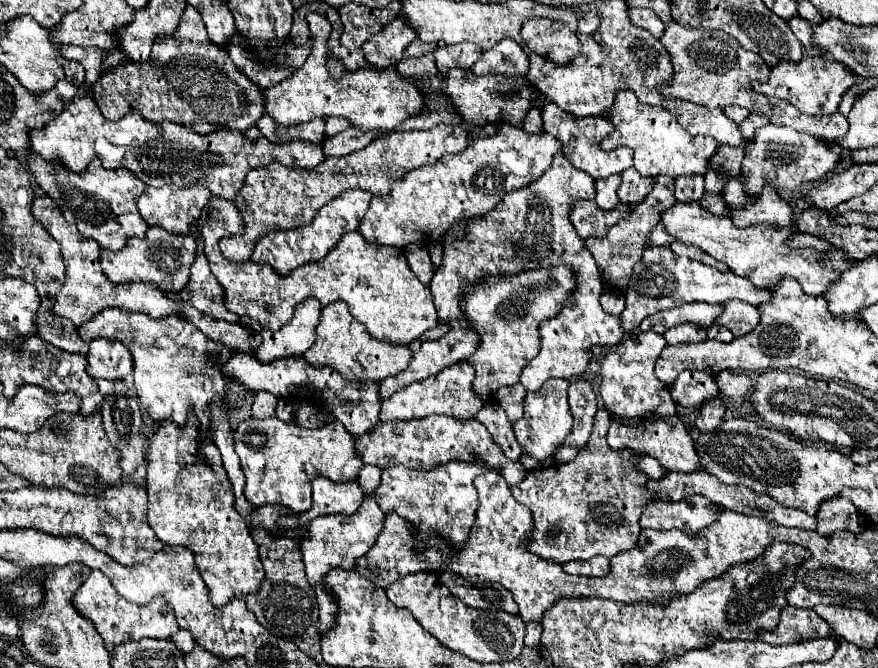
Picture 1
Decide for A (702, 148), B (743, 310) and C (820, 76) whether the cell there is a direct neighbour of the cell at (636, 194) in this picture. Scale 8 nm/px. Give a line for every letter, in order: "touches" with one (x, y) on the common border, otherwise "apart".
A: touches (642, 174)
B: apart
C: apart

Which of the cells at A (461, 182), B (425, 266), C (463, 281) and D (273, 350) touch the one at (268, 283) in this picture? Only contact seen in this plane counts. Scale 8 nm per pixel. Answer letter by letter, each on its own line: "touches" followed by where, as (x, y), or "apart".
A: touches (378, 242)
B: touches (412, 270)
C: touches (434, 304)
D: touches (293, 312)

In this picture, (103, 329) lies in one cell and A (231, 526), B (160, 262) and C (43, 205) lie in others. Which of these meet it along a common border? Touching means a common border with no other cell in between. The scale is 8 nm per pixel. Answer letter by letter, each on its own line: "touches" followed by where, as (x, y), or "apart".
A: touches (185, 424)
B: apart
C: touches (127, 310)

